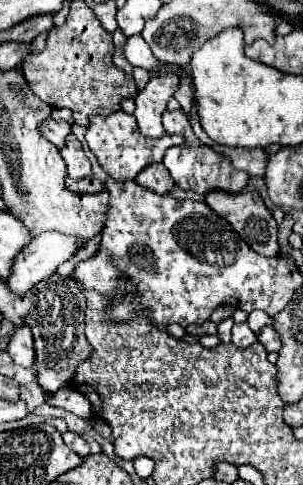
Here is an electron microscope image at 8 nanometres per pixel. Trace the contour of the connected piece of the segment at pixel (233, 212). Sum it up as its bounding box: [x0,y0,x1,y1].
[205,191,279,257]

